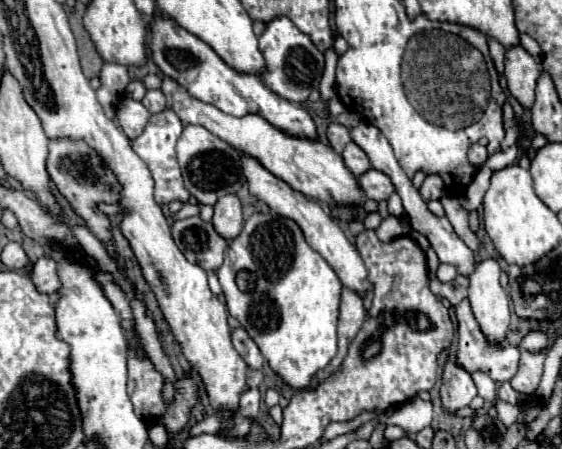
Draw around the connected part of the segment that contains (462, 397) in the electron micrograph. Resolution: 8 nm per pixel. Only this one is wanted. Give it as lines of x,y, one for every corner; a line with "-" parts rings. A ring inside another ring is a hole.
449,355
443,367
443,383
441,383
443,407
455,413
457,409
467,407
475,395
477,387
473,383
471,373
457,363
457,355

